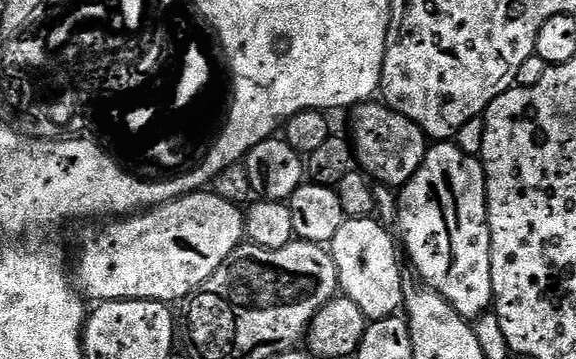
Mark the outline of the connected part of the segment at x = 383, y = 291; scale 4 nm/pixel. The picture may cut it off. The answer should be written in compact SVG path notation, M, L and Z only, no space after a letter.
M347 218L341 230L333 234L329 245L333 262L337 262L342 295L361 306L361 314L365 314L368 322L389 318L403 308L405 277L399 265L401 252L396 237L392 233L391 237L386 231L390 232L378 219Z

